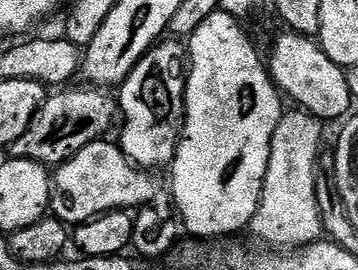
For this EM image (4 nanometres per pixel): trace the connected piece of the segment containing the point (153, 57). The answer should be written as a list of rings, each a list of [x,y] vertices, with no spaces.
[[[165,43],[154,44],[119,86],[119,147],[130,164],[146,170],[172,165],[185,126],[187,52],[182,45]]]

